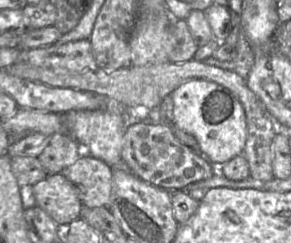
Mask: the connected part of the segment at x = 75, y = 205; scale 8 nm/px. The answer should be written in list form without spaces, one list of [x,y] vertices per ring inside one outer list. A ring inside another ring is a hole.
[[[49,174],[32,186],[36,206],[58,225],[68,225],[80,218],[82,202],[73,184],[62,174]]]

